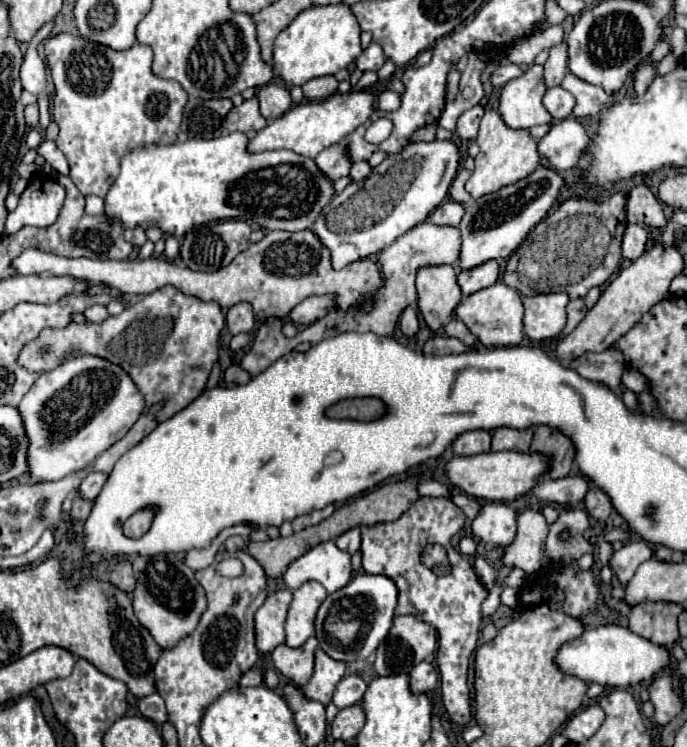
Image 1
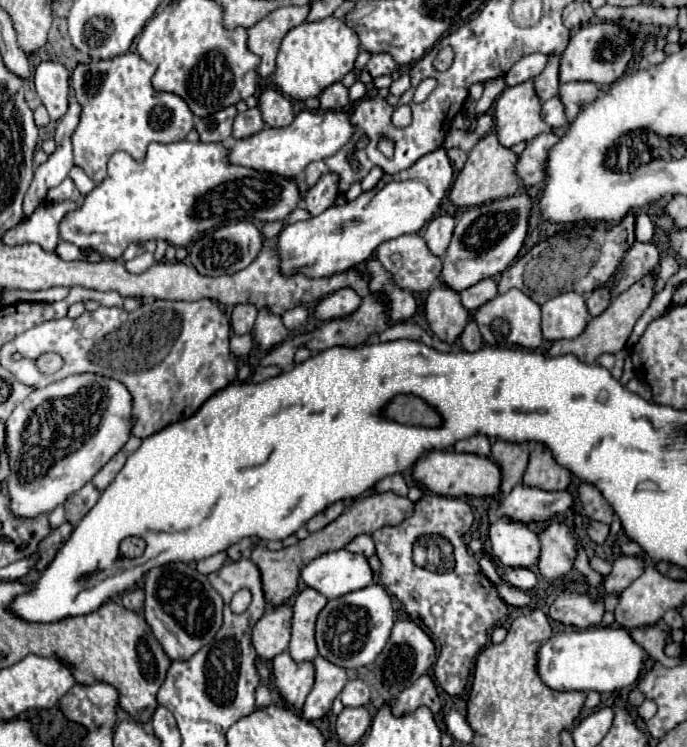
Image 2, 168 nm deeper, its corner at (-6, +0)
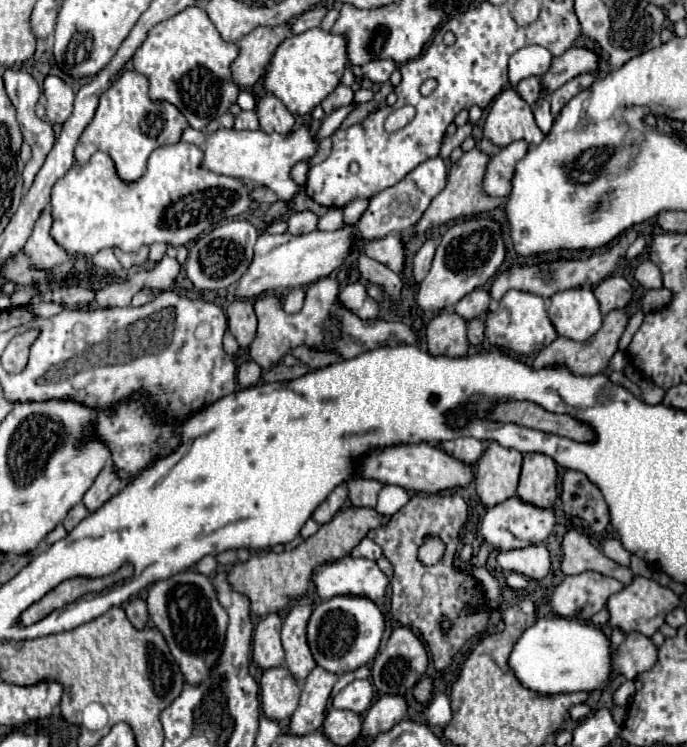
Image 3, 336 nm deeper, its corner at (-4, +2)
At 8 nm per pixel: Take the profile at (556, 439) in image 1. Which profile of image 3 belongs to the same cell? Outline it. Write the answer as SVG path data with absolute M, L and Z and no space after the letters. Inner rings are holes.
M524 454L518 496L524 502L534 502L534 506L552 506L558 498L556 462L544 454Z

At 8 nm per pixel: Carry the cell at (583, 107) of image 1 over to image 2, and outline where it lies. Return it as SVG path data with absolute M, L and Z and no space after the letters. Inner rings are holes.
M594 82L560 84L560 100L564 104L564 114L566 114L568 122L572 122L576 118L576 114L580 112L582 106L596 100L598 92L600 92L600 88Z

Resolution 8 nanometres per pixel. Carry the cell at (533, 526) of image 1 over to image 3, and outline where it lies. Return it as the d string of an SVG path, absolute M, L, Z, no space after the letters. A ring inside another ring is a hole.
M568 530L562 538L562 558L560 558L560 570L568 576L582 574L588 570L596 570L600 574L606 574L610 578L616 578L624 584L632 582L632 572L608 556L604 556L596 546L590 544L590 540L578 532Z

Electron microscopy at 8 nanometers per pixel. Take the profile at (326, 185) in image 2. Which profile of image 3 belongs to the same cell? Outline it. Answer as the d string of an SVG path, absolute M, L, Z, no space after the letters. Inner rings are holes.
M312 210L304 212L292 212L288 218L288 232L290 234L308 234L310 230L316 230L320 216Z

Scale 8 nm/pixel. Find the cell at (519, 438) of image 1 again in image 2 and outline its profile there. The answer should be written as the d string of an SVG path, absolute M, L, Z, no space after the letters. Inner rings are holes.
M504 440L492 442L492 454L490 460L498 464L502 472L500 492L508 494L516 484L522 482L524 468L528 464L528 444L510 444Z

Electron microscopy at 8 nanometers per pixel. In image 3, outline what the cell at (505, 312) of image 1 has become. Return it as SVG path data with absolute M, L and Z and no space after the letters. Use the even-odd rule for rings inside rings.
M508 290L504 294L504 298L500 300L498 310L486 314L484 324L486 324L484 334L490 344L500 346L500 348L508 348L518 354L538 352L544 346L548 346L550 342L554 342L554 338L558 338L548 314L546 314L546 302L536 294L520 292L520 290Z

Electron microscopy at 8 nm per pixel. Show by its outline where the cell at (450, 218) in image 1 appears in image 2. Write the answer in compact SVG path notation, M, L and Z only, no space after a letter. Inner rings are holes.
M438 216L428 224L424 240L428 244L428 250L434 256L444 256L444 252L446 252L446 248L450 244L454 226L456 226L456 220L452 216Z

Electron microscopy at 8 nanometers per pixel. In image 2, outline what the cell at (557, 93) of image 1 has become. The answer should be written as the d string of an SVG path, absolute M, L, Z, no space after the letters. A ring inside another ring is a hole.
M558 96L542 104L542 120L544 120L548 126L552 126L554 130L558 130L558 128L562 128L562 126L566 124L564 106L562 106L562 102L560 102Z

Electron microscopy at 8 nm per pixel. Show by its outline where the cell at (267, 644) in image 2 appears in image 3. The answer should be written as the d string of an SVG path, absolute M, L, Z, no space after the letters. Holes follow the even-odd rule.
M268 614L258 620L252 642L252 658L254 662L266 670L272 666L284 664L284 648L280 640L282 618L278 614Z

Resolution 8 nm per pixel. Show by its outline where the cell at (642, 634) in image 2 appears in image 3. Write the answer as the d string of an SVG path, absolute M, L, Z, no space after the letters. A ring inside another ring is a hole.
M630 632L626 640L618 646L612 660L612 672L620 672L626 678L636 678L638 674L650 670L658 660L658 648L640 632Z

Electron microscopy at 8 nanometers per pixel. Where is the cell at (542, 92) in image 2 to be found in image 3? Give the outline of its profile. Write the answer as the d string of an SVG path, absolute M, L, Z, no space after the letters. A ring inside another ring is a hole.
M530 76L526 80L522 80L518 86L516 86L518 94L522 94L522 98L532 106L544 92L544 86L542 86L542 78L540 76Z

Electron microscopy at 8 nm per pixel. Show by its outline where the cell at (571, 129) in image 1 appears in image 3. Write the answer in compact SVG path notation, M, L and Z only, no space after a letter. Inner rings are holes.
M518 140L510 146L506 146L502 152L492 156L490 166L486 170L486 178L484 178L486 194L502 196L502 198L510 196L514 168L526 156L526 152L528 152L528 142Z

